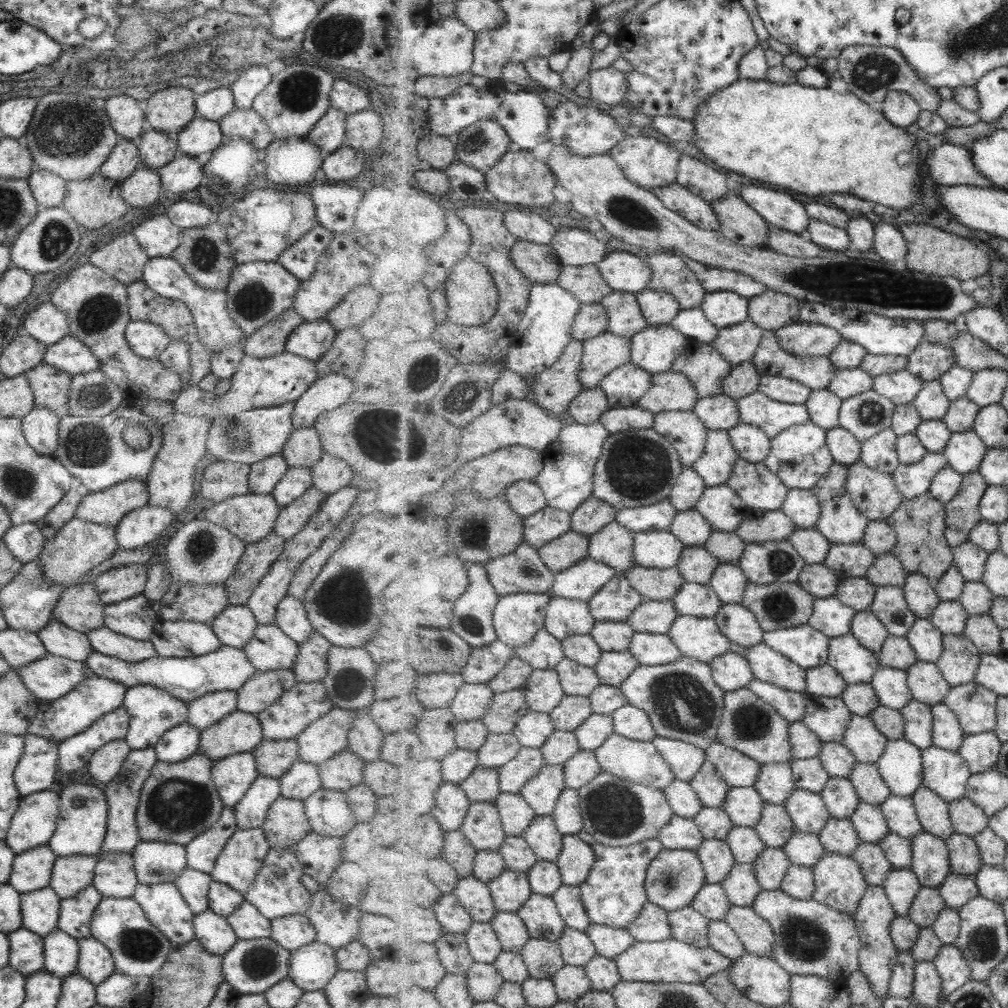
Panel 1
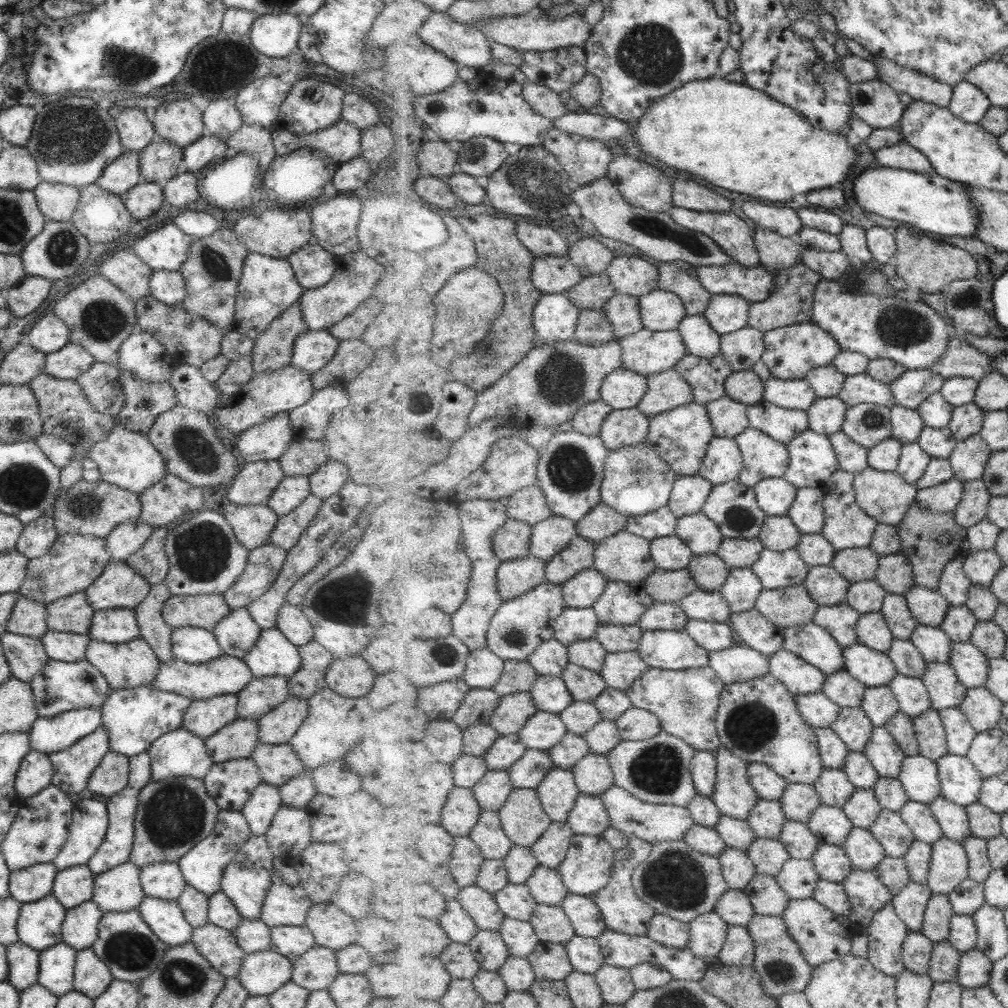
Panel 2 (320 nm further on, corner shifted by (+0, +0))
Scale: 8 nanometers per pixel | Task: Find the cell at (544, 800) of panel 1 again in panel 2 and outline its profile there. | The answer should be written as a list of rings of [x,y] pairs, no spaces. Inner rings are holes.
[[[555,767],[536,788],[545,812],[553,821],[567,822],[569,813],[575,808],[580,788],[576,783],[574,772]]]

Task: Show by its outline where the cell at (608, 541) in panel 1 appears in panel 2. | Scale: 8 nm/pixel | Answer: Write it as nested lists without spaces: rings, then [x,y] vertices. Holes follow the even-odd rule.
[[[628,530],[609,536],[596,545],[594,568],[609,581],[642,585],[657,570],[652,540]]]

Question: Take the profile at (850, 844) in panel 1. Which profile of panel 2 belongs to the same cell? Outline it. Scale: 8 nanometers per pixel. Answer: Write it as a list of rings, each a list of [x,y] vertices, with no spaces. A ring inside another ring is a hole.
[[[853,827],[843,848],[855,869],[875,871],[886,858],[886,850],[870,829]]]

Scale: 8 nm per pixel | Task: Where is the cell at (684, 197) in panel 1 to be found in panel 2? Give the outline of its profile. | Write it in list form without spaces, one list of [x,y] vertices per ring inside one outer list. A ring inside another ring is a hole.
[[[674,206],[669,214],[684,228],[703,232],[716,240],[732,260],[745,266],[760,266],[760,251],[753,238],[753,230],[732,211],[697,212]]]

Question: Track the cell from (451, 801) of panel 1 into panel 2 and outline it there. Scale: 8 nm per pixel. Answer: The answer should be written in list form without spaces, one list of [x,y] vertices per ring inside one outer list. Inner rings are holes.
[[[456,786],[442,810],[441,826],[453,836],[469,837],[481,818],[482,808],[470,788]]]

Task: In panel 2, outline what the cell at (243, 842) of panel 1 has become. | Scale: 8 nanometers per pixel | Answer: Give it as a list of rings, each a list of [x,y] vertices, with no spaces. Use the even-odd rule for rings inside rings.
[[[251,836],[245,841],[245,844],[241,845],[241,848],[238,848],[233,860],[224,868],[220,891],[231,901],[240,919],[260,919],[262,902],[268,891],[272,875],[272,857],[266,838]]]

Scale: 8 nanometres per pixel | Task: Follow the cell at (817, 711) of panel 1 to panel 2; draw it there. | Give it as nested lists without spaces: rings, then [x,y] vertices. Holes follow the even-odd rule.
[[[841,707],[840,716],[830,727],[845,741],[850,751],[863,753],[875,726],[862,707]]]

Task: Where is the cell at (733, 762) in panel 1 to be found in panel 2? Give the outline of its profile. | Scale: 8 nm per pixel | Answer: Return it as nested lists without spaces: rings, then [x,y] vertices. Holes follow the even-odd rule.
[[[749,762],[748,775],[753,788],[758,792],[760,798],[765,800],[781,800],[789,783],[784,776],[775,772],[770,765],[763,763]]]

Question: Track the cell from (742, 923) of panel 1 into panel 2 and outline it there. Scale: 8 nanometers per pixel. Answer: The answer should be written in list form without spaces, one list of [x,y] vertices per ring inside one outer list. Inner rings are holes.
[[[756,914],[747,926],[756,942],[756,960],[754,968],[761,976],[765,993],[778,1001],[791,992],[804,992],[813,979],[814,966],[805,960],[804,953],[789,934],[788,925],[783,917]]]

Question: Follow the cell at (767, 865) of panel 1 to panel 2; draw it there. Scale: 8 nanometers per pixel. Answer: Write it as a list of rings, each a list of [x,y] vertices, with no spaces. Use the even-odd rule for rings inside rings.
[[[793,857],[785,863],[781,872],[775,877],[790,898],[795,900],[814,898],[820,879],[813,859],[803,860]]]

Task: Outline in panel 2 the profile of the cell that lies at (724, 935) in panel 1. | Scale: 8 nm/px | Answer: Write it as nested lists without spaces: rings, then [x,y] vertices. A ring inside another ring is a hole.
[[[729,926],[724,951],[718,957],[719,962],[729,966],[754,966],[756,960],[756,942],[747,927]]]

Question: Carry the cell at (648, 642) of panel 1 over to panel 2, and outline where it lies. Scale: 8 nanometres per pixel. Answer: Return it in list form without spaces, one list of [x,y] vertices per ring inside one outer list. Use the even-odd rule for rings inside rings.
[[[686,630],[644,631],[638,651],[649,666],[660,669],[680,671],[710,666],[709,650],[697,644]]]

